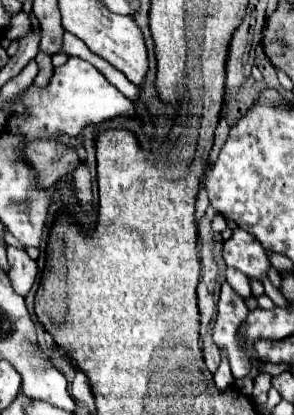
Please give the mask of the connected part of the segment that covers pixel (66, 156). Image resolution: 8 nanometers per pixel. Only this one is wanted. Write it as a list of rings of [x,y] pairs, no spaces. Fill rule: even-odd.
[[[32,141],[24,155],[30,165],[36,167],[38,179],[44,187],[54,185],[62,175],[70,171],[78,163],[78,153],[74,147],[60,141]]]

